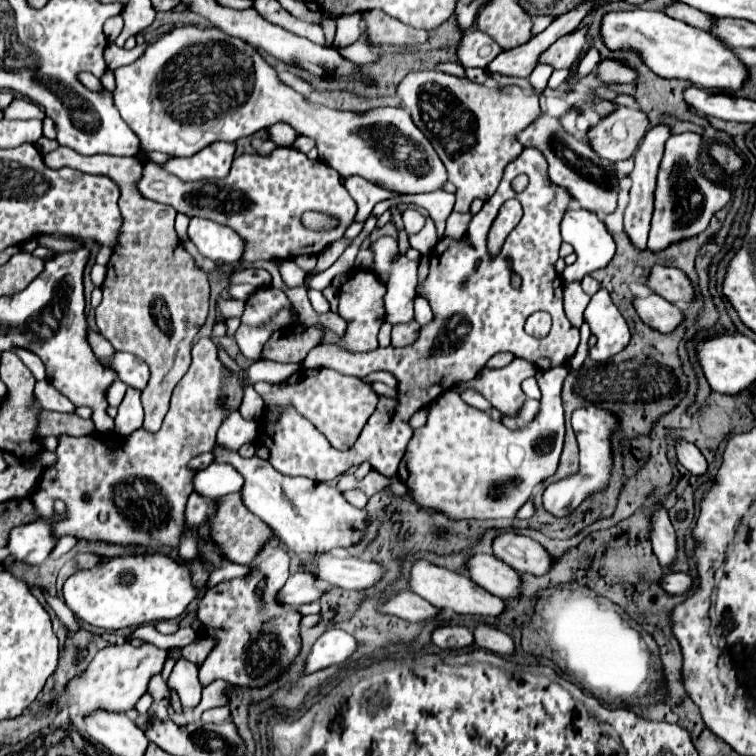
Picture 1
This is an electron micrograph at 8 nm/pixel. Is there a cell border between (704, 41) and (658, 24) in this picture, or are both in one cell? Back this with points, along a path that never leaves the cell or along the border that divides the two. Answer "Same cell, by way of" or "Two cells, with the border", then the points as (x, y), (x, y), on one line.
Same cell, by way of (703, 42)

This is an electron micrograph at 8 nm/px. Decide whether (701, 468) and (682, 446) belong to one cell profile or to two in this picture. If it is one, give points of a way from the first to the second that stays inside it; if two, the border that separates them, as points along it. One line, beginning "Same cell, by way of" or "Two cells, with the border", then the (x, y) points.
Same cell, by way of (690, 459)

